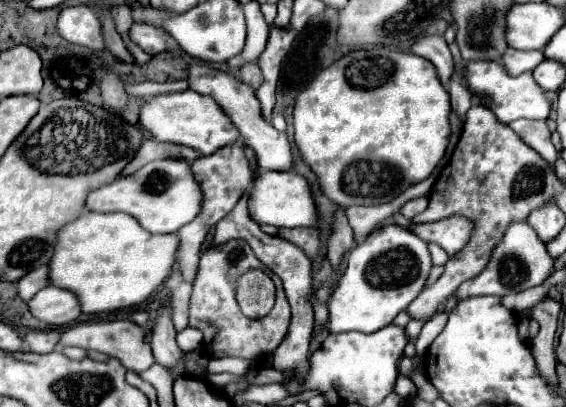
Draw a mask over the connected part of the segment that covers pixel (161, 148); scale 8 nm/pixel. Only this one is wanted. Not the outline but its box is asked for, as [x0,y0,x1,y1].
[120,139,200,177]

